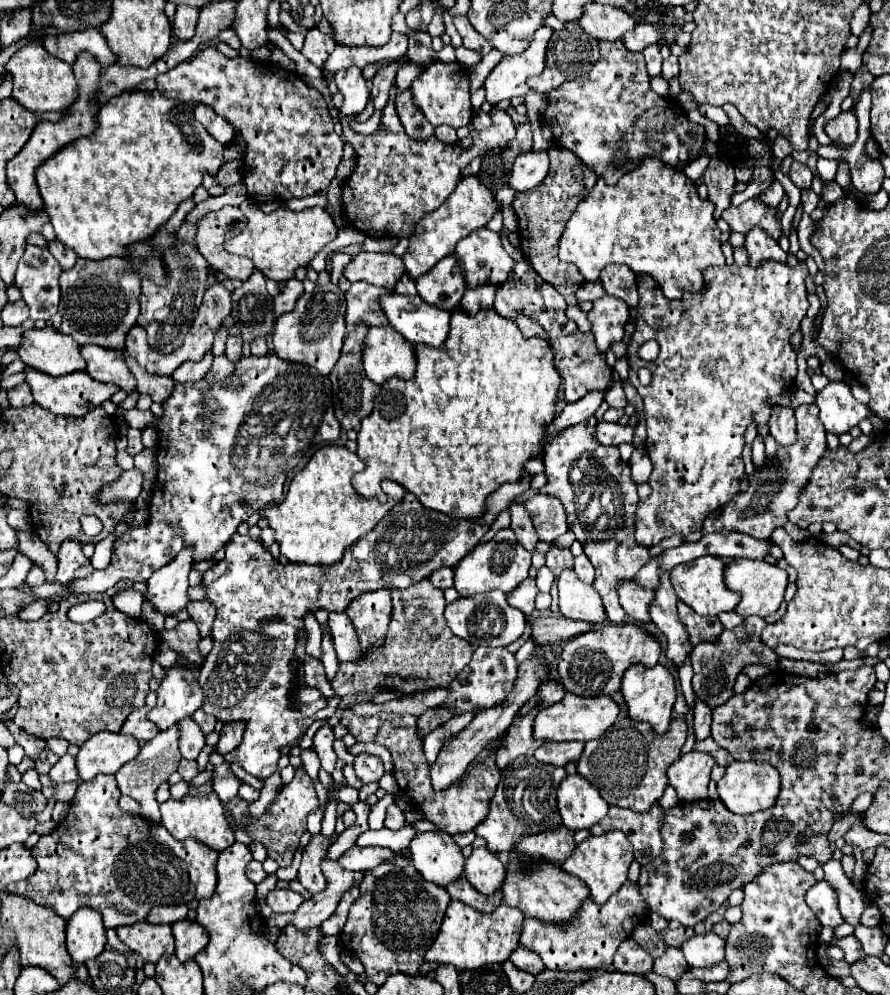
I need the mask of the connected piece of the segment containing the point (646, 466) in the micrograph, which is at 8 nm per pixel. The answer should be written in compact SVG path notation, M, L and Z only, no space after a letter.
M636 448L632 452L632 458L630 458L630 468L632 468L632 476L634 476L634 482L636 484L642 484L650 478L650 472L652 472L652 462L648 458L648 452L644 448Z

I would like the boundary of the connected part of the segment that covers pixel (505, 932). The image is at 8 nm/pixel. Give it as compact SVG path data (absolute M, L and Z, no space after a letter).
M452 900L450 908L446 910L438 936L430 946L430 950L426 952L426 962L450 964L458 972L478 970L490 964L502 964L518 948L522 922L524 922L522 912L506 904L498 906L498 912L494 912L494 916L482 916L480 912L474 912L474 908Z

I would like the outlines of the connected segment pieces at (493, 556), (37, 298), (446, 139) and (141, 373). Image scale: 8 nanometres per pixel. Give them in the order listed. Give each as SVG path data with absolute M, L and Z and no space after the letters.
M510 528L500 530L490 542L480 544L470 554L466 554L454 572L454 588L462 598L470 598L476 594L486 594L490 590L502 590L504 594L512 592L522 580L528 578L532 554L522 548Z
M28 244L22 260L18 262L16 284L22 290L22 298L30 308L32 320L50 320L58 312L60 272L58 262L48 250Z
M441 125L436 127L435 136L446 144L455 144L458 141L456 130L448 125Z
M124 352L124 362L128 364L130 372L138 380L140 394L148 394L158 404L162 404L170 398L170 394L174 390L174 380L170 376L150 376L128 352Z

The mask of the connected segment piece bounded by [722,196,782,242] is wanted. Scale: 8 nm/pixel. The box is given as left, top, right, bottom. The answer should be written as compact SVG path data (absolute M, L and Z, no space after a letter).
M758 196L742 202L738 208L724 210L722 218L730 224L732 232L740 232L744 236L756 226L762 228L776 242L782 236L782 224L780 224L778 208L766 206Z

